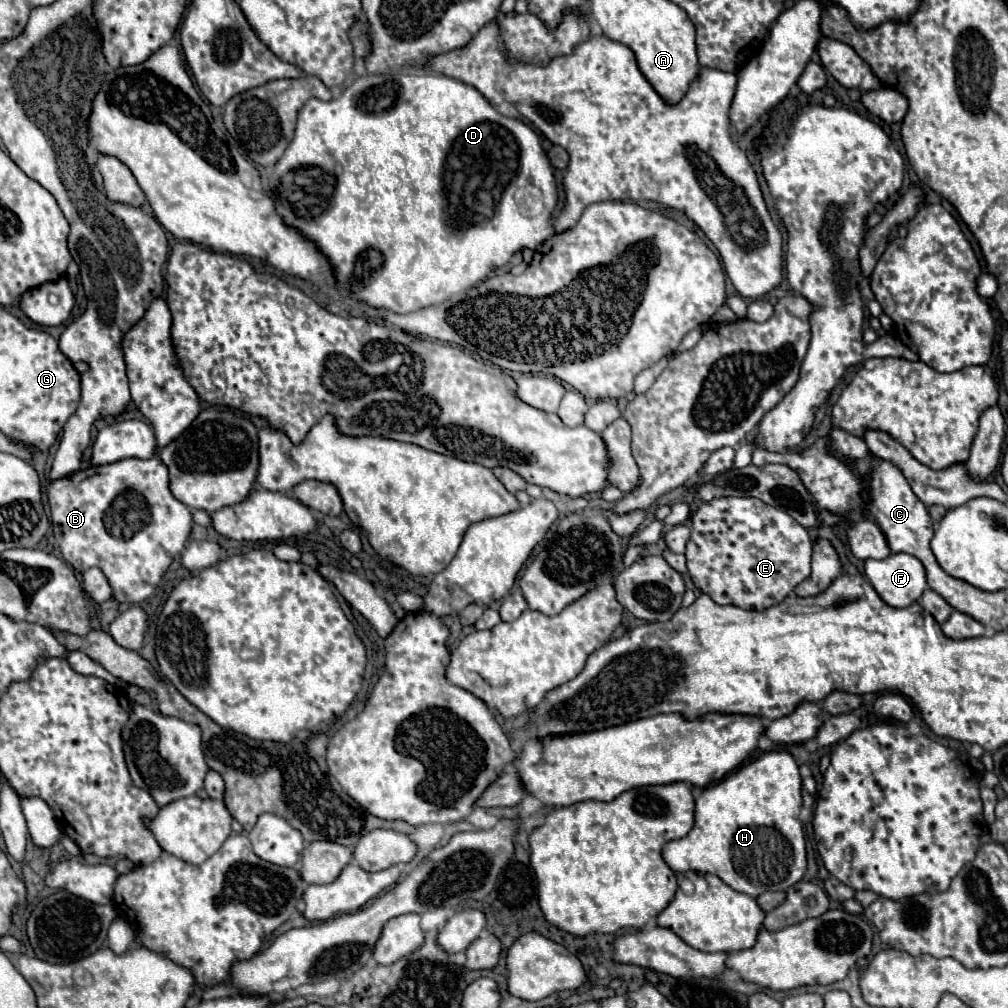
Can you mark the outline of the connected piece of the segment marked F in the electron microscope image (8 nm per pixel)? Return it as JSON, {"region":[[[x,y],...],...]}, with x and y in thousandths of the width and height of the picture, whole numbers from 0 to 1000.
{"region":[[[884,550],[878,556],[858,556],[862,573],[874,595],[886,603],[900,603],[918,587],[918,563],[904,550]]]}

